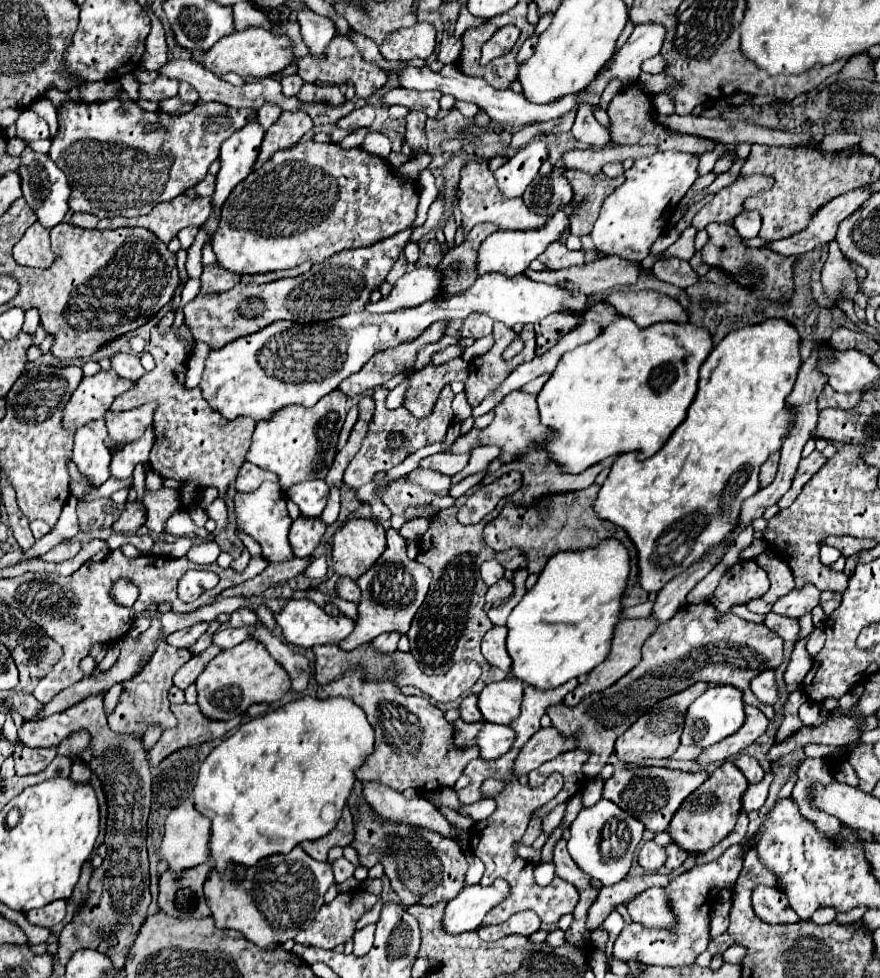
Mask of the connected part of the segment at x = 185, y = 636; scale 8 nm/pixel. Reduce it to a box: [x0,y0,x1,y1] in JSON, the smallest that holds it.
[166,622,210,648]

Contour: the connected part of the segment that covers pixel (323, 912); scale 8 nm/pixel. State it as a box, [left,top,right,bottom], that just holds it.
[294,890,378,948]

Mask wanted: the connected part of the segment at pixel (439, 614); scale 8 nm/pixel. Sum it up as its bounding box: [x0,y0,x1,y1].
[408,502,506,684]

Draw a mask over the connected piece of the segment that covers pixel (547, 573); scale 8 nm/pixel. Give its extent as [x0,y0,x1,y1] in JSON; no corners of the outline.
[506,538,630,688]

